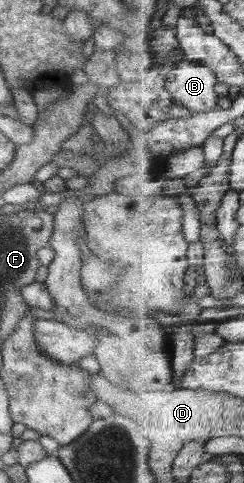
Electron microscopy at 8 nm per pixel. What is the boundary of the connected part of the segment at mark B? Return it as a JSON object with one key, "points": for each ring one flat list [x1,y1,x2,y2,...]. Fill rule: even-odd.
{"points":[[181,60,167,74,166,87,180,112,196,114,221,107,216,72,207,64]]}

